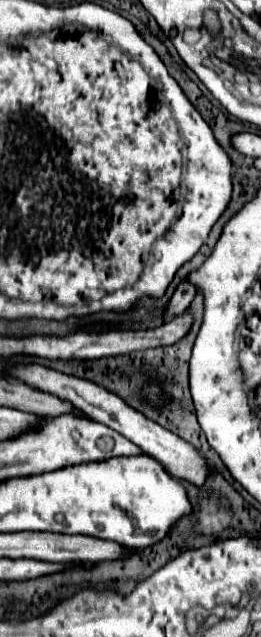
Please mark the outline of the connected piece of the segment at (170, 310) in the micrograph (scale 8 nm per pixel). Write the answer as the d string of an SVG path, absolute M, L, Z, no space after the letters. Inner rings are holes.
M186 281L180 283L176 287L174 295L170 297L166 309L164 309L164 317L178 317L178 315L182 315L188 309L190 301L194 299L194 295L196 295L196 289L192 289L192 285L188 285Z

